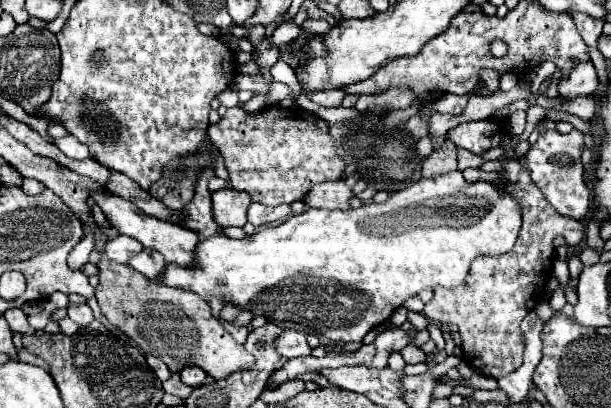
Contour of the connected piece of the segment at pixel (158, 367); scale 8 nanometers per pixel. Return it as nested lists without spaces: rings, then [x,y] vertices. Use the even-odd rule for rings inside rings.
[[[148,356],[146,360],[148,360],[148,364],[152,366],[154,374],[156,374],[156,376],[158,376],[162,382],[164,382],[164,380],[168,380],[168,378],[172,376],[172,372],[168,370],[168,366],[166,366],[162,360],[158,360],[158,358],[150,358],[150,356]]]

